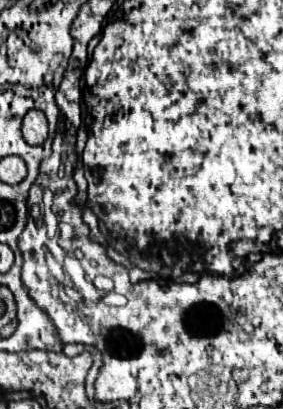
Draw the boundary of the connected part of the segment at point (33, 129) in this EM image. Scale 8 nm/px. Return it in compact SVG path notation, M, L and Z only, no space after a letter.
M28 111L22 121L22 135L28 145L42 145L48 137L48 123L42 111Z

